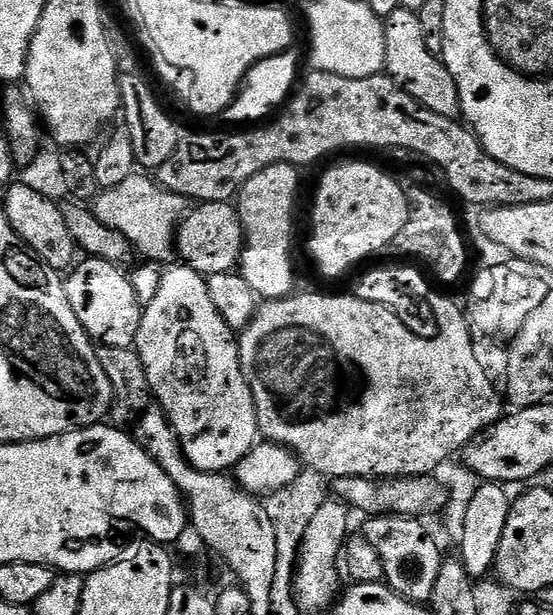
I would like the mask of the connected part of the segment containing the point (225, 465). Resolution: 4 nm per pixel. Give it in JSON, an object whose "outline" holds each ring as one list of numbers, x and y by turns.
{"outline":[[183,262,177,263,165,271,162,278,162,286,158,286,158,295,154,297,154,302,143,305,134,347,148,375,148,387,151,395,153,397,157,396,160,399,157,400,159,407,163,408,164,415,168,417,172,429,178,434,185,458,195,468,203,472,219,472,224,474,229,470,235,469,236,465,242,462,242,458,246,458,246,454,250,454,250,450,256,447,258,437,261,435,260,423,256,413,254,394,246,382,243,370,240,368,240,345,237,337,234,335,233,329,228,328,226,322,222,322,222,314,218,314,218,310,214,310,214,302,210,302,210,290,208,289,207,279,201,273,194,271,194,269,188,267]]}

